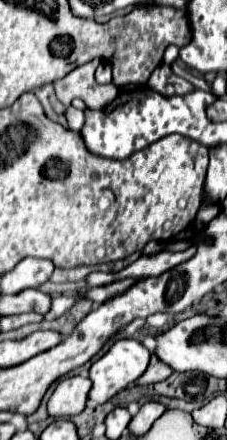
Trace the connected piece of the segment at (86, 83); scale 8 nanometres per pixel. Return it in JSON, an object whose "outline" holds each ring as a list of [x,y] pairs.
{"outline":[[[95,59],[73,69],[73,73],[69,73],[65,79],[55,81],[53,87],[57,97],[61,97],[61,101],[69,101],[69,97],[81,97],[89,109],[105,109],[105,105],[117,97],[119,89],[115,85],[99,85],[95,81],[95,69],[99,63],[101,59]]]}

